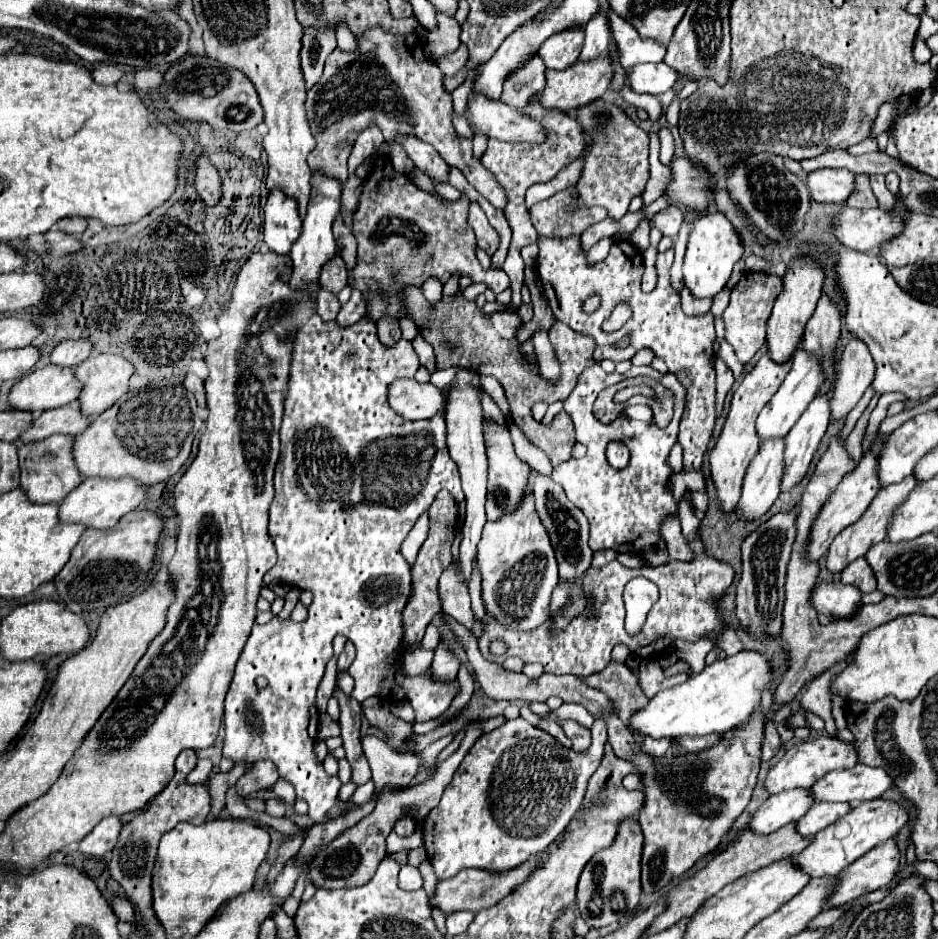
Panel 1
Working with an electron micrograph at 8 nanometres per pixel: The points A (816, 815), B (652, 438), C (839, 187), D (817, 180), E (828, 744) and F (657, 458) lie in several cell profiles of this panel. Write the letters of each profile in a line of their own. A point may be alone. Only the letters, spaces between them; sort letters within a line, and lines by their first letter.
A
B F
C D
E

